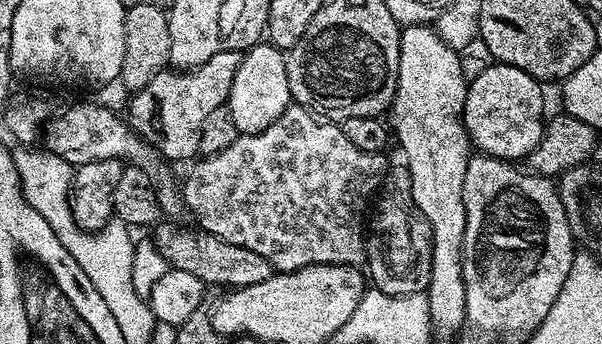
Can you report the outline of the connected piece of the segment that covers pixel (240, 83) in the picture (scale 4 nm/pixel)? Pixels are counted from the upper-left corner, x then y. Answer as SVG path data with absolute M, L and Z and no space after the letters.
M262 42L254 44L242 55L239 70L235 70L235 82L231 82L231 94L227 107L231 122L235 122L238 133L242 136L260 134L291 106L289 83L287 82L286 53L274 44Z

